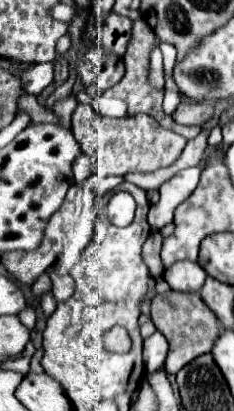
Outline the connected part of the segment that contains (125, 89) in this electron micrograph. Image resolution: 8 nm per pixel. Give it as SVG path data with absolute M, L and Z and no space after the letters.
M135 20L133 22L133 32L131 32L131 40L129 40L129 46L127 46L127 52L123 56L123 62L125 62L125 76L121 78L119 84L113 86L113 92L117 98L121 98L125 104L127 104L127 114L129 116L135 116L135 114L149 114L153 116L159 124L163 124L163 128L169 128L177 134L181 134L183 138L191 140L195 138L201 128L199 126L183 126L183 124L177 124L173 118L165 116L163 110L161 110L161 104L163 104L163 90L159 88L153 88L149 84L149 54L151 50L155 48L155 34L153 30L147 26L145 20Z

